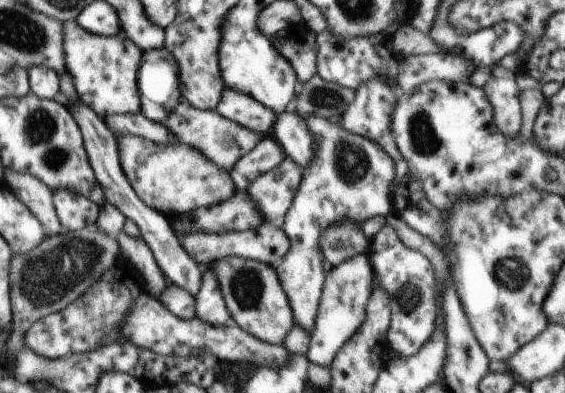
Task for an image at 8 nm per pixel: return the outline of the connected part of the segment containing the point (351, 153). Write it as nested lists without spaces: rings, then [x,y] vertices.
[[[307,116],[304,117],[304,120],[309,128],[309,133],[316,141],[316,153],[313,154],[312,162],[304,167],[302,180],[291,207],[279,224],[289,238],[290,248],[281,263],[276,267],[276,272],[291,304],[296,325],[311,333],[314,330],[327,274],[323,267],[324,255],[318,242],[321,230],[324,230],[327,226],[342,224],[343,222],[353,222],[361,227],[366,219],[386,216],[393,212],[390,187],[396,178],[396,165],[393,158],[390,158],[390,155],[383,151],[377,142],[364,138],[362,135],[348,132],[337,120],[323,119],[319,116]]]

